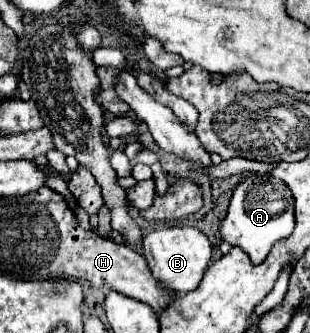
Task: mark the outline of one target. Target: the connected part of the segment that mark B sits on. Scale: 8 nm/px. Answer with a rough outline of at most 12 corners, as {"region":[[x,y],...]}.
{"region":[[194,227],[144,237],[158,285],[174,295],[198,287],[210,257]]}

